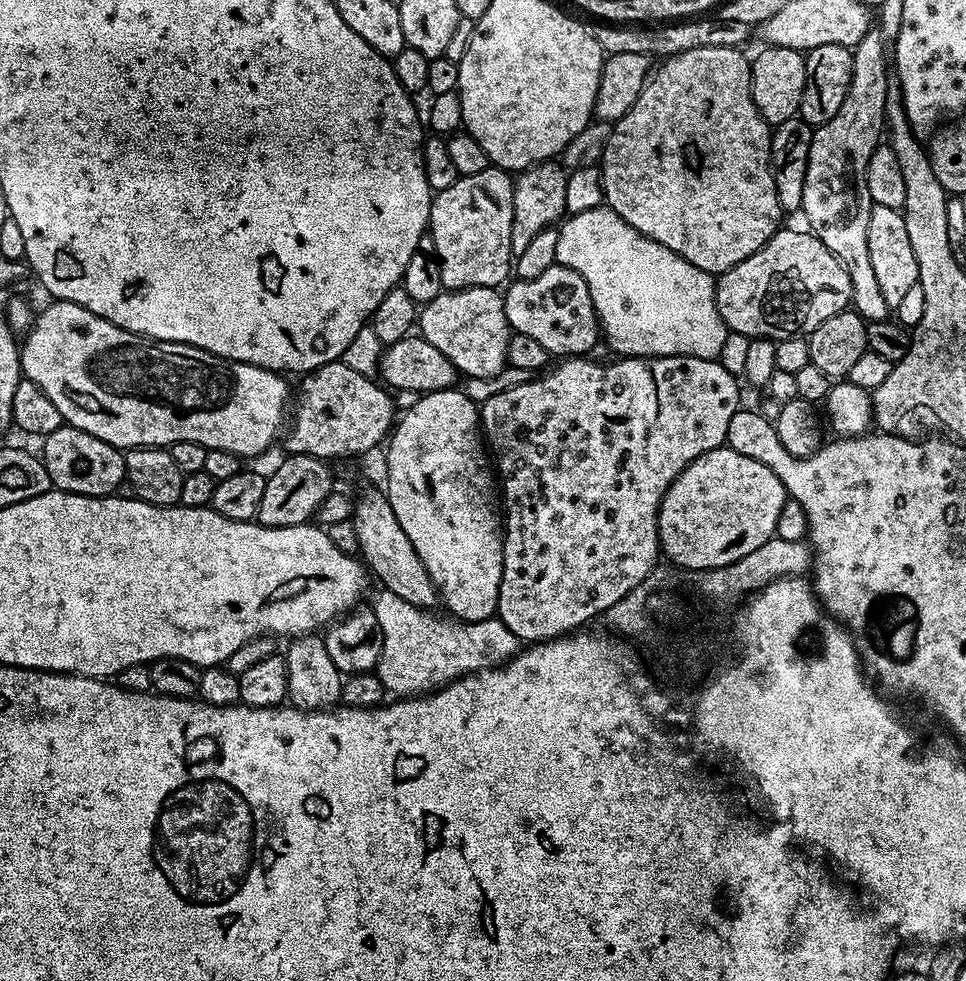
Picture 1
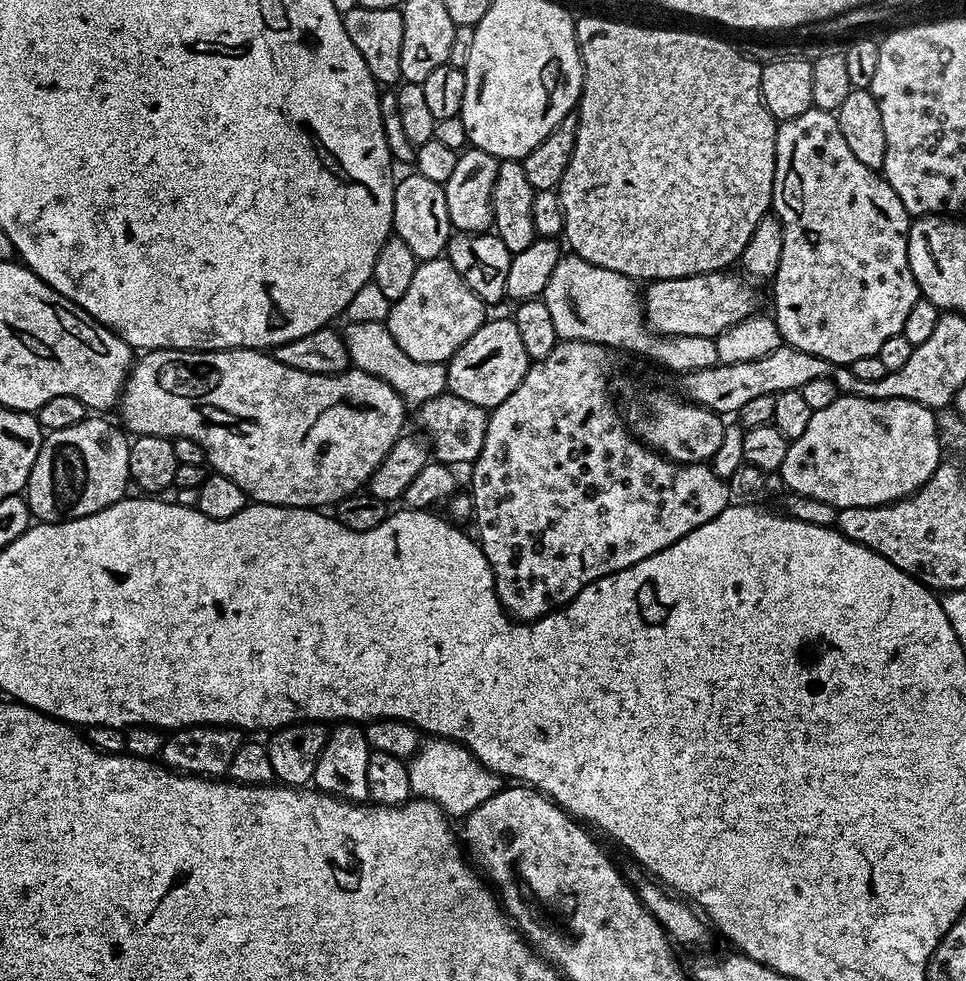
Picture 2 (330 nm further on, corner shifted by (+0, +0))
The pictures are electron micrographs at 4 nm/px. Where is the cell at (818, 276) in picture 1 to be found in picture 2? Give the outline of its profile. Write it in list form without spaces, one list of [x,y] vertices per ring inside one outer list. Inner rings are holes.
[[[721,270],[686,278],[651,281],[642,292],[644,319],[648,327],[661,336],[717,338],[728,328],[742,323],[757,311],[756,292],[743,275],[735,276],[734,273],[732,270]]]

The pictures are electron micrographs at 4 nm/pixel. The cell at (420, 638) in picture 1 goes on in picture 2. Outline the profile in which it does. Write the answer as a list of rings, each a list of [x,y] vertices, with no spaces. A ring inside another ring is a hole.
[[[447,738],[425,739],[420,745],[420,751],[415,752],[407,761],[407,766],[412,796],[434,802],[449,818],[468,816],[475,808],[482,806],[482,802],[486,802],[486,798],[490,798],[502,788],[502,777],[497,772],[491,772],[489,768],[482,766],[482,762],[478,762],[474,758],[472,751],[465,744],[458,743],[457,740]]]

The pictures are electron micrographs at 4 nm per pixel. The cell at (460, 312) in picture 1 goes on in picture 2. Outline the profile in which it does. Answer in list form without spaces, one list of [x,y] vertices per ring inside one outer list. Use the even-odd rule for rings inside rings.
[[[447,258],[417,263],[414,279],[402,298],[391,301],[387,325],[394,342],[418,362],[444,364],[486,319],[484,300],[466,286],[462,274]]]

